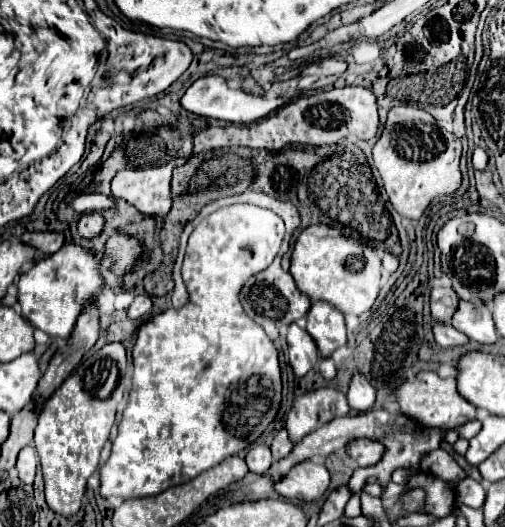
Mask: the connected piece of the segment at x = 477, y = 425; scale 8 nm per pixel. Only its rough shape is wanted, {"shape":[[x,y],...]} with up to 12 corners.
{"shape":[[471,420],[457,428],[459,438],[471,440],[479,430],[481,422]]}

